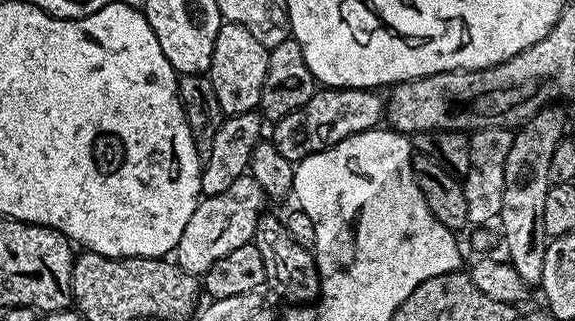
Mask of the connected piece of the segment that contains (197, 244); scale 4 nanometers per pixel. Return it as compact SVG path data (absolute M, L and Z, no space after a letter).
M249 173L237 177L237 181L233 181L225 193L200 198L197 209L193 209L193 217L189 217L189 225L185 225L185 233L181 233L181 241L175 246L174 262L178 263L182 271L202 277L213 261L221 261L225 253L252 242L257 221L265 211L263 199L263 186Z

